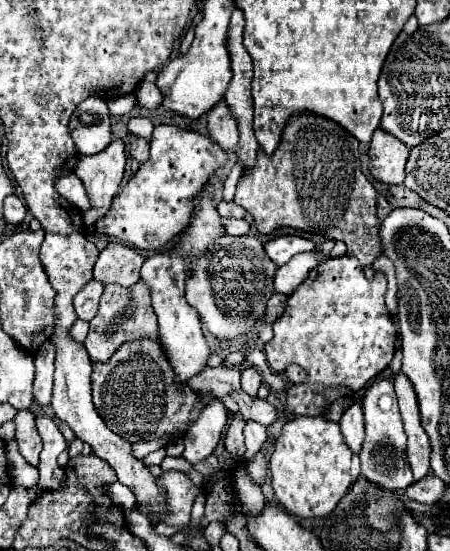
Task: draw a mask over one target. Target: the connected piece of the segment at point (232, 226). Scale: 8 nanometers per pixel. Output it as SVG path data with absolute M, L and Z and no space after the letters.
M225 219L229 235L249 235L251 225L245 219Z

